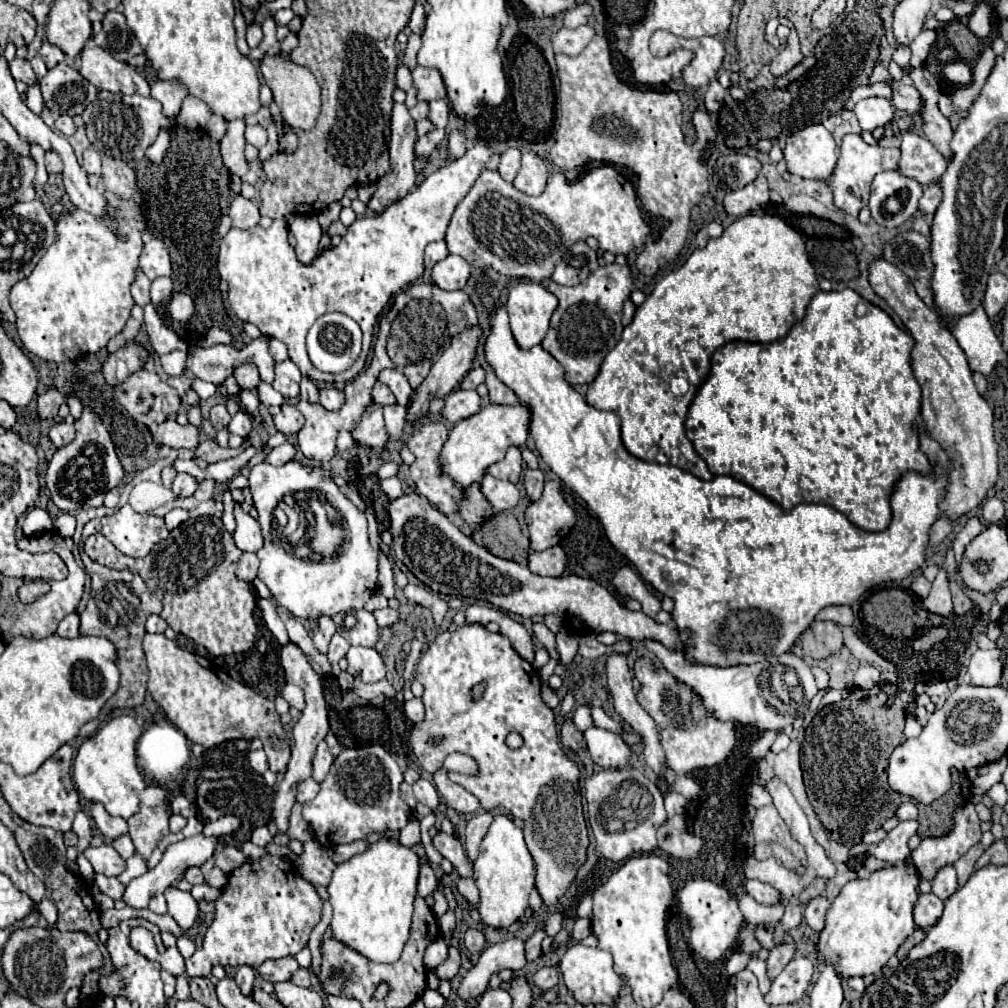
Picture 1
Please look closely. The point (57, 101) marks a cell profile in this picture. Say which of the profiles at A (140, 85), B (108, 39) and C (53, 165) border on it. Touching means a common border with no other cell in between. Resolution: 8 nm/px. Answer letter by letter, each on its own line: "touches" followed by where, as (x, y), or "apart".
A: touches (87, 80)
B: apart
C: apart

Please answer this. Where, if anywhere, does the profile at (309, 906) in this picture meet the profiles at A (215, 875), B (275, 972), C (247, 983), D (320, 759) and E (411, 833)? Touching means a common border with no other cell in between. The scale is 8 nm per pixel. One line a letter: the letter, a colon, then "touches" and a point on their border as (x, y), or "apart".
A: touches (225, 883)
B: touches (274, 958)
C: touches (246, 964)
D: apart
E: apart

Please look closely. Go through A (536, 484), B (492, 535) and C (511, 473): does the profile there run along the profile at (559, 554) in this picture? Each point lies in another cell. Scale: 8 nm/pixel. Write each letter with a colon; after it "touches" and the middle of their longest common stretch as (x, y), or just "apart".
A: apart
B: touches (528, 557)
C: apart

